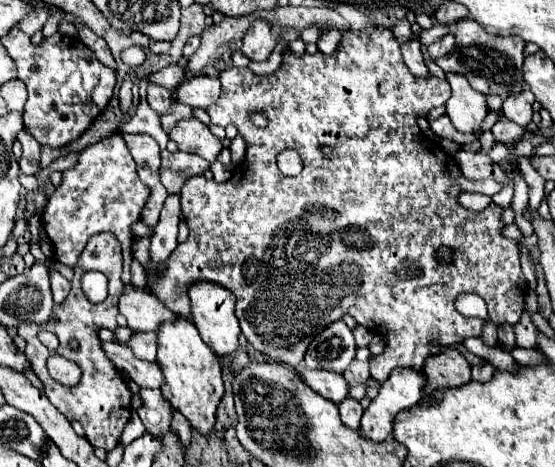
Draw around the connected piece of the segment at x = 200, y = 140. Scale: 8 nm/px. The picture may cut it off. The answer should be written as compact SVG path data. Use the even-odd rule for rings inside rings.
M196 117L178 121L172 127L172 131L168 133L168 137L172 141L176 141L180 151L200 155L208 163L214 163L218 153L220 153L220 149L222 149L222 141L216 139L210 133L210 129L204 123L200 123Z

